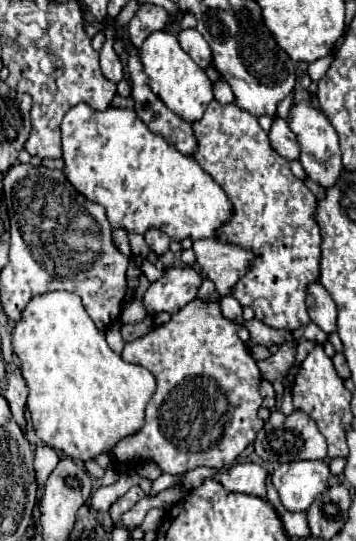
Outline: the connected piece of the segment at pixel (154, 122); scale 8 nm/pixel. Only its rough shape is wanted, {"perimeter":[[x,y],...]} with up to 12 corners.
{"perimeter":[[137,49],[129,73],[135,111],[181,153],[195,151],[195,135],[149,89]]}

